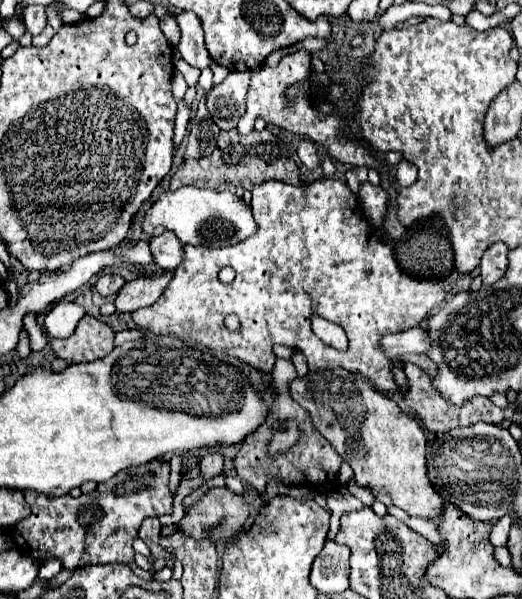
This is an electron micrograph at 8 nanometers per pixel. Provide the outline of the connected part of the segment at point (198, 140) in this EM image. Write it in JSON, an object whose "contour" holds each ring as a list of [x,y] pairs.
{"contour":[[[202,98],[196,118],[192,120],[184,158],[204,158],[204,156],[212,154],[218,134],[220,134],[220,128],[214,124],[208,108],[204,106],[204,98]]]}

